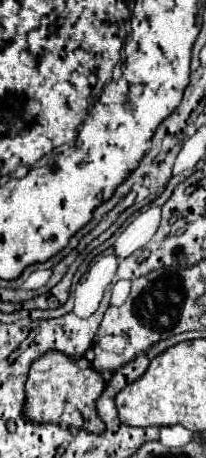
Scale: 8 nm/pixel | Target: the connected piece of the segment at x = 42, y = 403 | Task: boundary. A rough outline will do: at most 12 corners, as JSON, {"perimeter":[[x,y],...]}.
{"perimeter":[[61,351],[31,365],[23,413],[103,433],[103,377]]}

